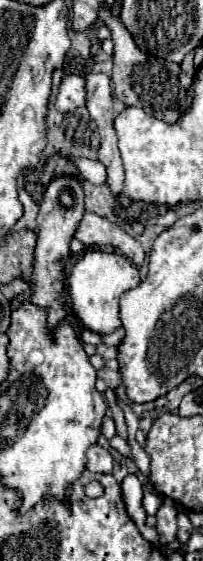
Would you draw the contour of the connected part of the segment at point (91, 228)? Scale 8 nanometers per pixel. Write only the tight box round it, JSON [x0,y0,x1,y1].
[74,211,144,267]

